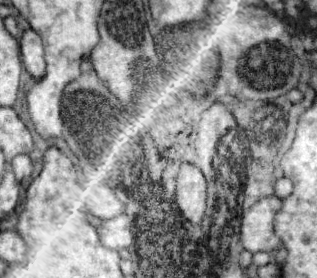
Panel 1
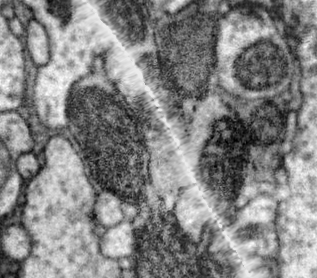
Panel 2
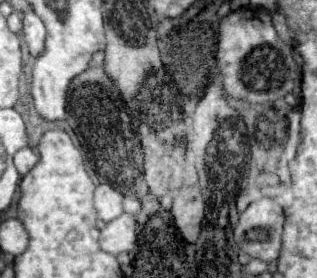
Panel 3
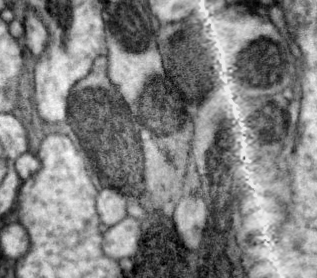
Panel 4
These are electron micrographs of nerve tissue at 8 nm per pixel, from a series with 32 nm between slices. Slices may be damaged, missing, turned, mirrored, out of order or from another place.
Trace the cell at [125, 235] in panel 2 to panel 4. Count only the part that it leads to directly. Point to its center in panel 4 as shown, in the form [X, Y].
[123, 241]

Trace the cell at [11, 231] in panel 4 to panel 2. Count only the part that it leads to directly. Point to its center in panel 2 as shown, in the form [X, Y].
[16, 245]

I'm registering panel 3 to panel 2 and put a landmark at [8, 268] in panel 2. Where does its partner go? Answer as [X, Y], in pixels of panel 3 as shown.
[6, 263]

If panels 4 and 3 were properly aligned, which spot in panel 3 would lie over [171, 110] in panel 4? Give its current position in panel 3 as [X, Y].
[169, 105]

